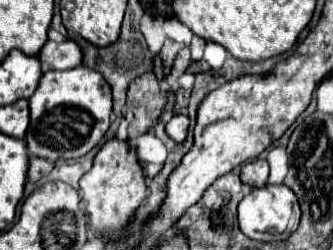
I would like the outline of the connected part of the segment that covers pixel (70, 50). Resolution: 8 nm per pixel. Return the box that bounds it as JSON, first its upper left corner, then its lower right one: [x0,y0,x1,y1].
[40,40,82,72]

